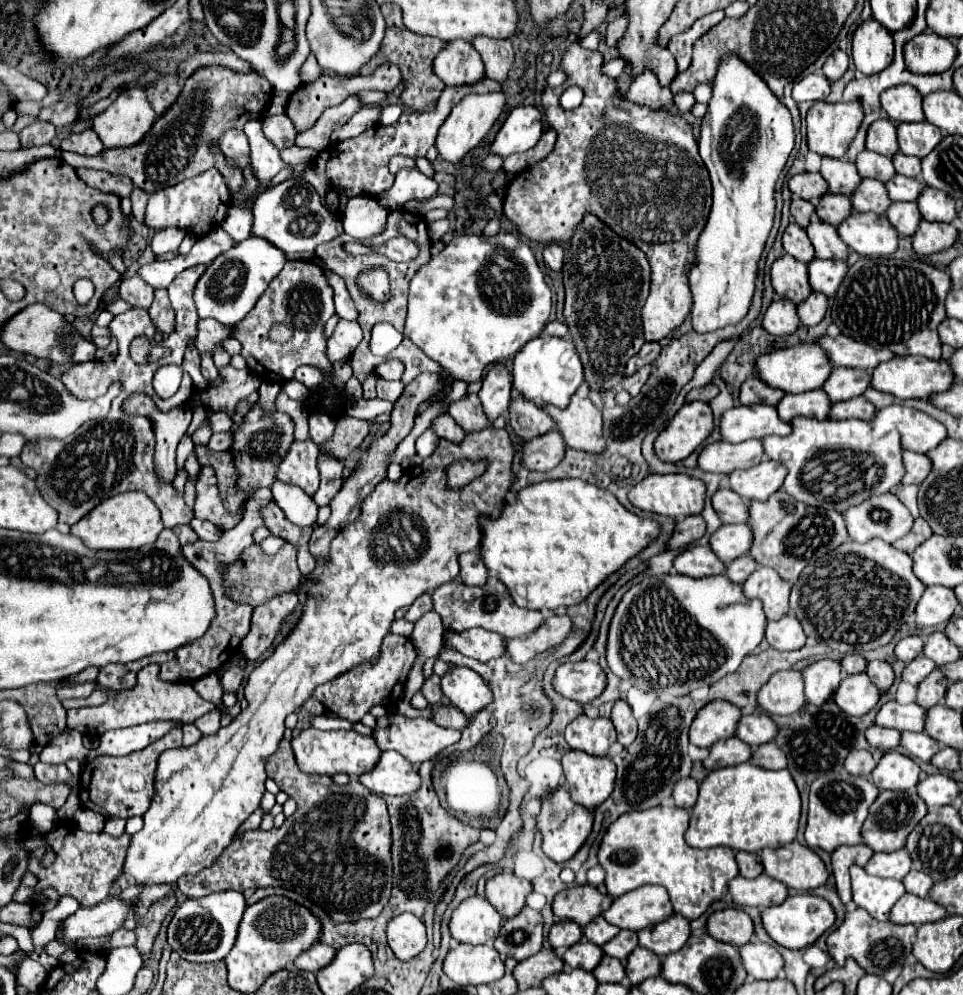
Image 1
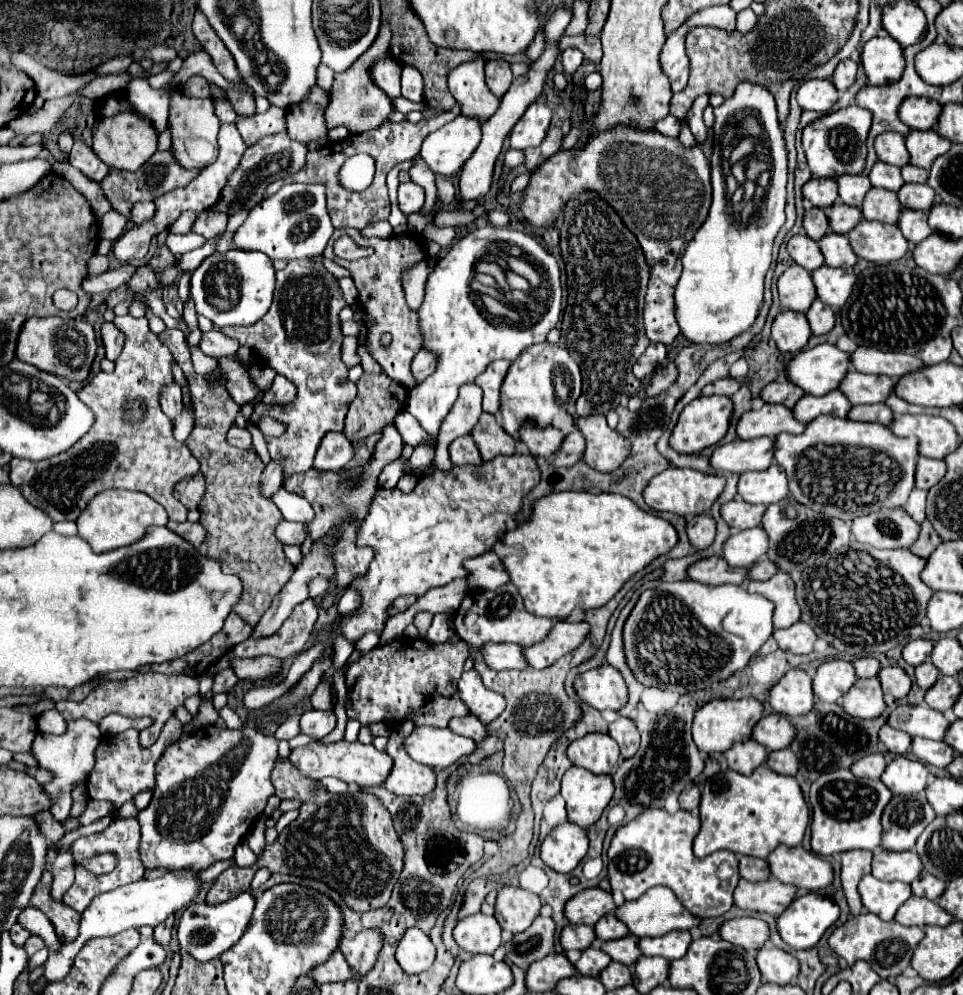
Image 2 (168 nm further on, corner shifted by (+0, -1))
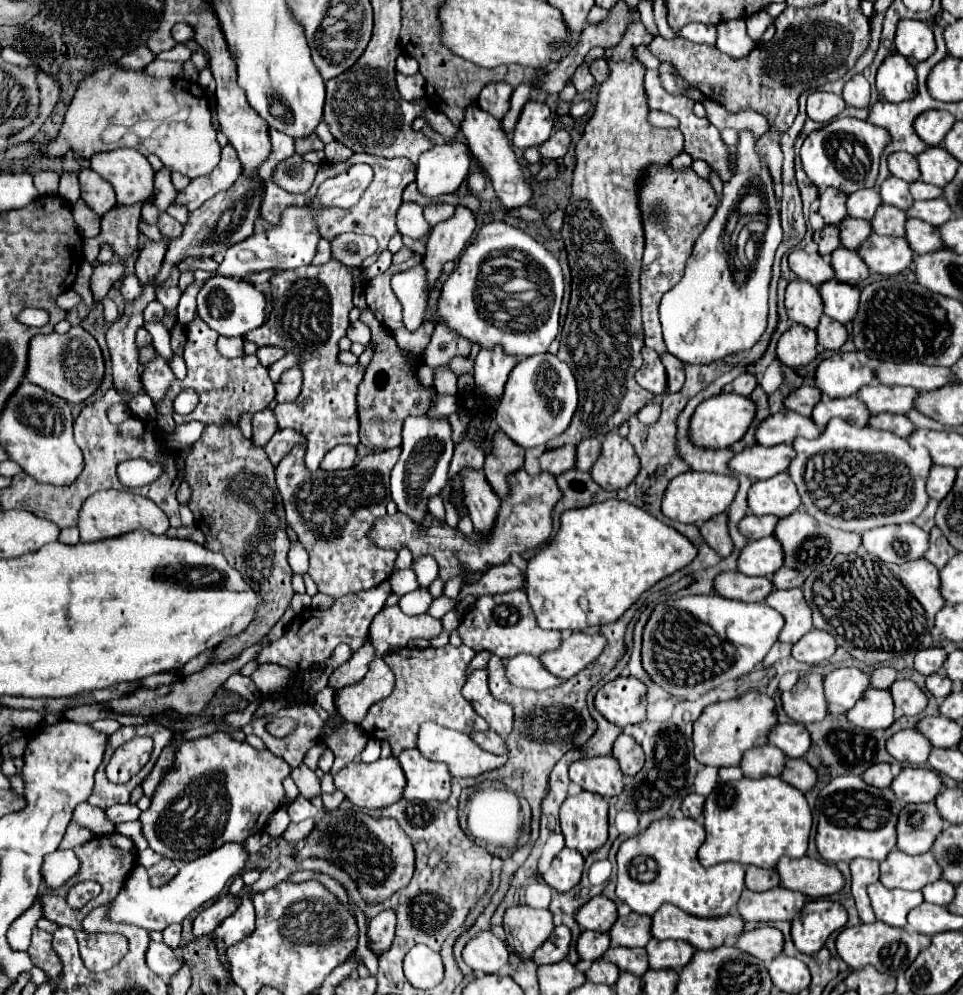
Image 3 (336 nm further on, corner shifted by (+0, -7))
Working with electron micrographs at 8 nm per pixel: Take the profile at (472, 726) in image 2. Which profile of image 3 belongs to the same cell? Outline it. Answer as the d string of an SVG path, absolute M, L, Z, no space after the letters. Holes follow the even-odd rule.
M492 730L470 734L470 738L472 738L474 742L478 742L480 748L484 748L486 752L492 752L492 754L506 754L506 752L508 752L504 738L500 738L500 736L498 736L496 732L492 732Z

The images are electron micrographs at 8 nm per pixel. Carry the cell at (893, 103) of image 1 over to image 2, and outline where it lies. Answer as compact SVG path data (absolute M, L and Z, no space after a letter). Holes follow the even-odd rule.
M908 96L898 108L898 118L904 120L912 130L930 130L934 128L940 114L940 104L920 96Z

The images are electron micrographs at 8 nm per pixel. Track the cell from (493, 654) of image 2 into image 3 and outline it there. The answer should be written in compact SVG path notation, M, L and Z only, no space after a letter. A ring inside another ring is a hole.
M518 654L516 658L506 660L508 666L508 680L520 688L530 690L548 690L564 684L562 678L550 674L540 658L530 654Z

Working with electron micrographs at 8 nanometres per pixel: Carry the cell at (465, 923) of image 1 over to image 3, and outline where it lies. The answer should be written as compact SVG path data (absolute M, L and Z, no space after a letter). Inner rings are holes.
M480 932L466 944L462 952L464 962L472 970L484 974L496 974L508 962L508 956L510 952L506 942L498 940L492 932Z

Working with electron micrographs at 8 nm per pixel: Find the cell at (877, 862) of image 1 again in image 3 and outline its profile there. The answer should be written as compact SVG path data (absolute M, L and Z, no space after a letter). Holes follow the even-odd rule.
M892 850L884 862L880 862L880 882L886 888L900 888L900 890L922 890L926 884L932 884L942 878L942 868L938 866L934 854L918 854L910 856L900 850Z

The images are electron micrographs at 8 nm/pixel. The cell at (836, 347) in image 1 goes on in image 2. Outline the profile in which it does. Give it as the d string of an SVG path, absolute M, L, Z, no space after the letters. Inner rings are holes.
M858 346L850 354L850 364L858 372L868 374L886 374L890 378L900 378L908 372L914 372L916 368L924 366L920 360L916 360L910 354L904 352L880 352L876 348Z

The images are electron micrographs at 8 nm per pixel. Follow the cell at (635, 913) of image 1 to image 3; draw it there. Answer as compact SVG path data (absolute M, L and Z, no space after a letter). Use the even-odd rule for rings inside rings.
M662 906L654 916L652 916L652 936L660 938L660 940L684 940L688 944L692 944L698 950L714 950L718 946L724 944L724 940L730 938L738 938L744 932L746 922L742 920L742 916L734 916L734 914L726 914L724 918L696 918L676 906Z

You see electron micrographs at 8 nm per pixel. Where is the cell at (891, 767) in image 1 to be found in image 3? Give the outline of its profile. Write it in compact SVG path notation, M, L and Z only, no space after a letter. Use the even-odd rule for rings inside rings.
M904 766L902 772L894 778L890 786L898 800L906 804L920 804L920 802L934 802L940 788L942 778L938 772L920 766Z

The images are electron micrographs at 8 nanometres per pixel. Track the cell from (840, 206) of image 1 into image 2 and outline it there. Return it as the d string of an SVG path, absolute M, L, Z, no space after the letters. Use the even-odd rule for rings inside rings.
M838 200L830 208L826 208L826 216L828 216L828 224L830 224L832 232L848 234L860 222L862 212L854 206L848 206Z

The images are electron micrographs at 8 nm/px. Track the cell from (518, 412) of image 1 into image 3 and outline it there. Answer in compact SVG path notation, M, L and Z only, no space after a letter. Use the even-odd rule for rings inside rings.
M562 446L556 450L544 452L540 458L540 466L544 472L550 472L554 476L574 470L576 468L576 446Z

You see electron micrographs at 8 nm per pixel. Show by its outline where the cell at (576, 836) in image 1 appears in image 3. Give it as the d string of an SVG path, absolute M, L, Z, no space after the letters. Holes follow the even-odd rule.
M564 848L550 864L550 868L542 874L544 882L558 892L570 892L578 886L584 870L584 858L576 854L576 850Z

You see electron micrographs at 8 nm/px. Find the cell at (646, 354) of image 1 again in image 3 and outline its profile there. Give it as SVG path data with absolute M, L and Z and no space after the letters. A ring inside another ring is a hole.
M648 348L642 350L642 356L644 356L644 366L636 372L636 382L642 388L650 390L654 396L660 396L666 388L666 370L660 362L660 356Z

